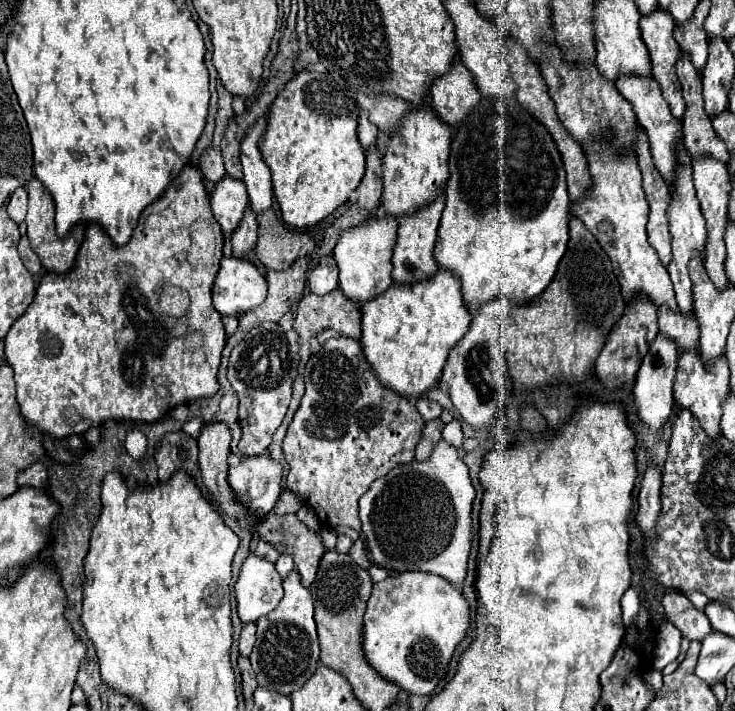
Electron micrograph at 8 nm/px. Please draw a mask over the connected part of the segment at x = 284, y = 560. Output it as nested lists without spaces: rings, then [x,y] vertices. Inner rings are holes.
[[[280,555],[280,559],[276,561],[276,571],[278,575],[284,579],[290,571],[294,571],[294,561],[290,555]]]

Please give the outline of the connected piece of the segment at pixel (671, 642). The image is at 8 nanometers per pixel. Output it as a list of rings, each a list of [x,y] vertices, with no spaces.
[[[664,621],[662,627],[660,627],[660,631],[658,631],[658,635],[656,635],[652,665],[662,671],[668,663],[676,661],[678,655],[680,655],[682,641],[684,641],[682,633],[670,621]]]

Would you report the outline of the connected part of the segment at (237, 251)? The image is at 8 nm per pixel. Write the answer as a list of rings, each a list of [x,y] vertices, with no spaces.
[[[250,207],[244,213],[242,223],[238,225],[238,229],[232,235],[232,247],[234,247],[234,257],[238,259],[246,259],[248,255],[252,255],[256,251],[256,241],[258,241],[258,223],[254,213],[250,211]]]

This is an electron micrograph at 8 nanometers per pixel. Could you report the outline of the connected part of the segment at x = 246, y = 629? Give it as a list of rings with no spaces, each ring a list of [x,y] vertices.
[[[244,623],[242,633],[240,633],[240,653],[244,657],[248,657],[252,647],[254,647],[254,635],[256,635],[256,625],[254,623]]]

